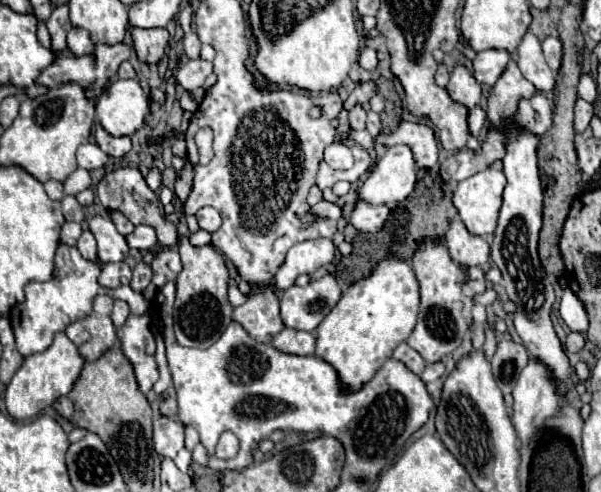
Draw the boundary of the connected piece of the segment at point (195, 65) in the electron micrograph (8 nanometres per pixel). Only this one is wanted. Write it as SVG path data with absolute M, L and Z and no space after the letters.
M185 59L181 63L181 67L177 69L177 81L181 83L181 87L185 91L193 91L205 83L205 79L211 71L213 71L213 65L209 61Z

